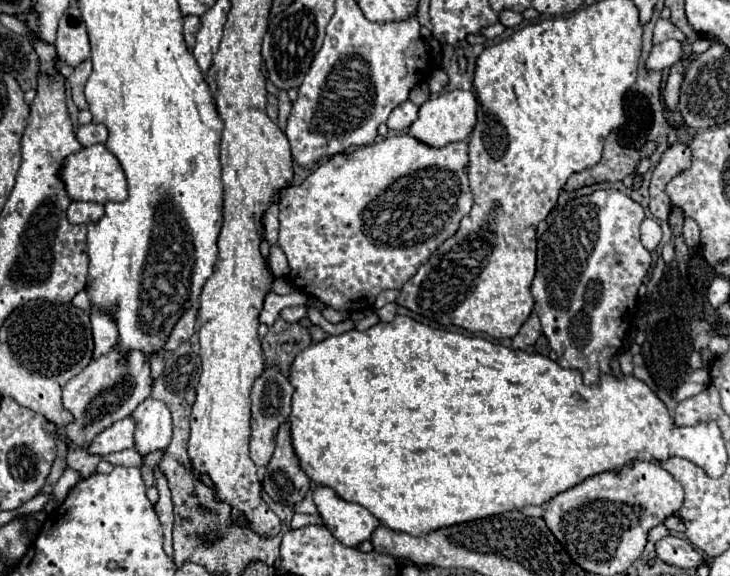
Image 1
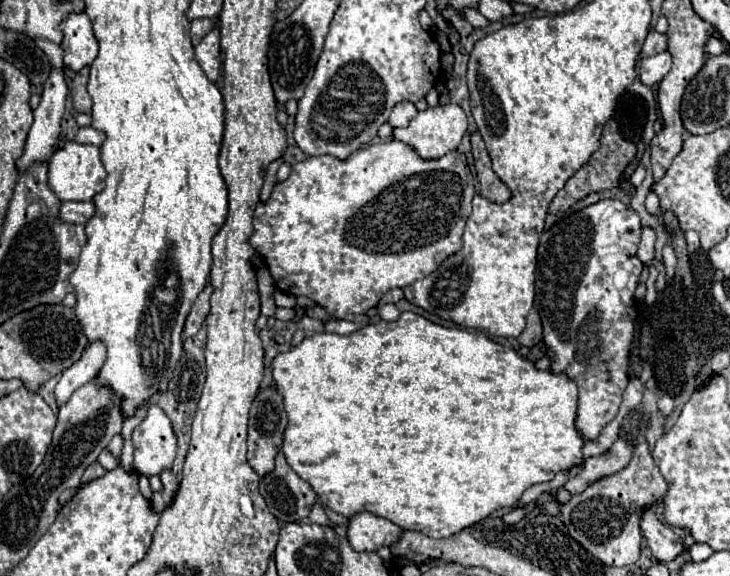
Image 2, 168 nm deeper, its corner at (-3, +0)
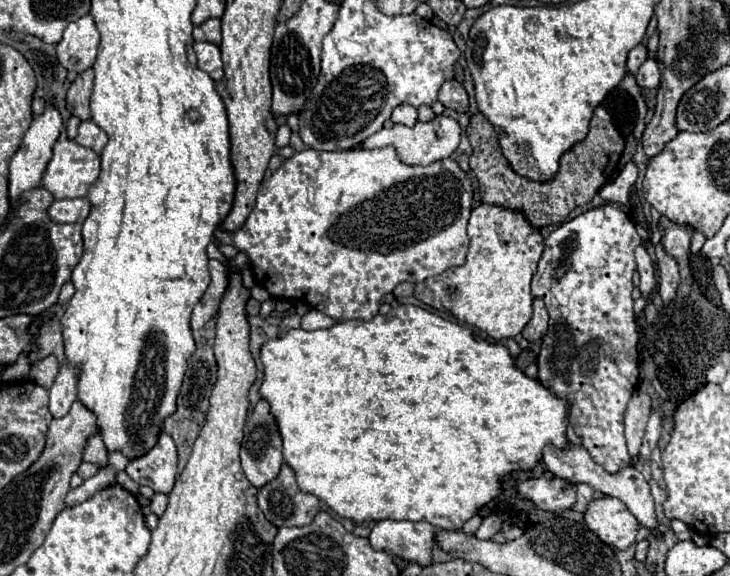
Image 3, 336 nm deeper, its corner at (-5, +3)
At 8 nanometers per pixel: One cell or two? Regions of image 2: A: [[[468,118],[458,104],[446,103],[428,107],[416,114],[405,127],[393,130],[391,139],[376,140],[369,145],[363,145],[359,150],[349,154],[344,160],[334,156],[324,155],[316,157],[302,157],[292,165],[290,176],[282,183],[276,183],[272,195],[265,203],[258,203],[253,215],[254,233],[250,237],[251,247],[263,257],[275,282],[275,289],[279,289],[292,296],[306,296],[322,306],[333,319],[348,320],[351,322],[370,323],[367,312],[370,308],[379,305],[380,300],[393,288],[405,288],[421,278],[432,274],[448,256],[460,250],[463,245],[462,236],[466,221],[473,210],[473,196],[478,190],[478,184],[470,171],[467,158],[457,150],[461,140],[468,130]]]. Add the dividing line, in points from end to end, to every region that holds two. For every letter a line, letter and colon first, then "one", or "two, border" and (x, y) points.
A: two, border (391, 138), (408, 143), (420, 156), (425, 158), (439, 157), (452, 149), (456, 149)

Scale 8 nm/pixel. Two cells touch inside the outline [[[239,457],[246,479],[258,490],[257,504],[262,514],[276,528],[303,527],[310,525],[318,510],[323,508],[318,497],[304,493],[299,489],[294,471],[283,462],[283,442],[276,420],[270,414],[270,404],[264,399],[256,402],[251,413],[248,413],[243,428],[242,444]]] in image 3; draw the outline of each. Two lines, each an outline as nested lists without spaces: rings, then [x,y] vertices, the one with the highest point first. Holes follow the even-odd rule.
[[[264,399],[257,401],[252,412],[248,413],[247,421],[245,421],[245,427],[243,428],[239,457],[246,479],[256,489],[264,487],[280,474],[282,464],[284,464],[283,442],[282,438],[280,438],[280,432],[278,432],[276,420],[270,414],[270,404]]]
[[[285,463],[278,477],[258,490],[257,504],[276,528],[310,525],[323,508],[318,497],[299,489],[294,471]]]

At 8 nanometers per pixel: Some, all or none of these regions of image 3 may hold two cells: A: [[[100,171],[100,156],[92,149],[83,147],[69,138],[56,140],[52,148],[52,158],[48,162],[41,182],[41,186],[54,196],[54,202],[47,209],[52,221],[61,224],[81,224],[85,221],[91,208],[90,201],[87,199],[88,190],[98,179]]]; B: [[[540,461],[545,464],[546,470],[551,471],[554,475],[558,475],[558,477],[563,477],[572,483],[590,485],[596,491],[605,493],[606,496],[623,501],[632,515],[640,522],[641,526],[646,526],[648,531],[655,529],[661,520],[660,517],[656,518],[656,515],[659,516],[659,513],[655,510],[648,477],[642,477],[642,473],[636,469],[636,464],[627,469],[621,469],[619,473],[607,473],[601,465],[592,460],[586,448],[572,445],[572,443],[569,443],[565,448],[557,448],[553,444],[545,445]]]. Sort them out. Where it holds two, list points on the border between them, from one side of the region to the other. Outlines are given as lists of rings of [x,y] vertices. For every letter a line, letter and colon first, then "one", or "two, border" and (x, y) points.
A: two, border (86, 197), (77, 196), (74, 198), (56, 198), (54, 200)
B: one

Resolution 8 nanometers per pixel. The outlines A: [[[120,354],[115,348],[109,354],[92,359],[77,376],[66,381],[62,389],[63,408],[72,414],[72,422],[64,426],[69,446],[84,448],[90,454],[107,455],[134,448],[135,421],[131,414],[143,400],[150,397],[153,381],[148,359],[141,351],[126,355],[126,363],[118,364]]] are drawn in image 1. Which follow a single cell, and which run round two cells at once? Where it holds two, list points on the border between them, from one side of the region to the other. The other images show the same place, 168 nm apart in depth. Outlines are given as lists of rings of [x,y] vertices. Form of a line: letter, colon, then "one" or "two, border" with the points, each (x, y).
A: two, border (130, 417), (127, 416), (119, 419), (107, 427), (90, 444), (87, 448), (88, 450)

